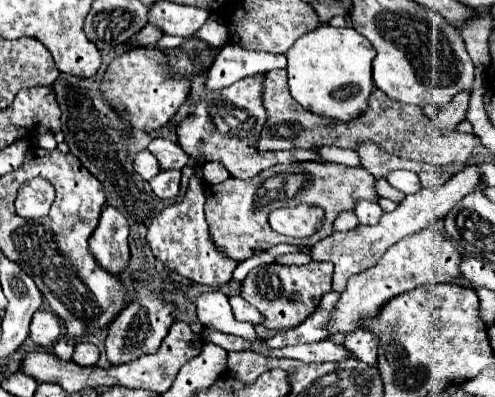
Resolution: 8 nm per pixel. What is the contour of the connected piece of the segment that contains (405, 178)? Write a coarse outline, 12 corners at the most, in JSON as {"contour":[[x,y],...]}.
{"contour":[[395,170],[385,176],[393,188],[417,194],[421,182],[415,172]]}

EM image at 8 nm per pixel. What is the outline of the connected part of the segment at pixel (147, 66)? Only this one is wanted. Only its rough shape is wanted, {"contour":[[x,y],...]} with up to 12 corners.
{"contour":[[137,48],[109,64],[101,90],[137,130],[169,124],[189,94],[167,58]]}

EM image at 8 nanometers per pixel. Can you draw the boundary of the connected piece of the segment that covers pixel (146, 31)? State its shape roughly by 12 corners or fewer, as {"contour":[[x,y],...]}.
{"contour":[[147,26],[137,34],[139,44],[155,46],[163,36],[155,26]]}

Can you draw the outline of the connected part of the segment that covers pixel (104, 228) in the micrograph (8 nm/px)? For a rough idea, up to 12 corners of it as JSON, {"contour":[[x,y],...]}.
{"contour":[[105,206],[89,250],[119,274],[129,262],[129,224]]}

